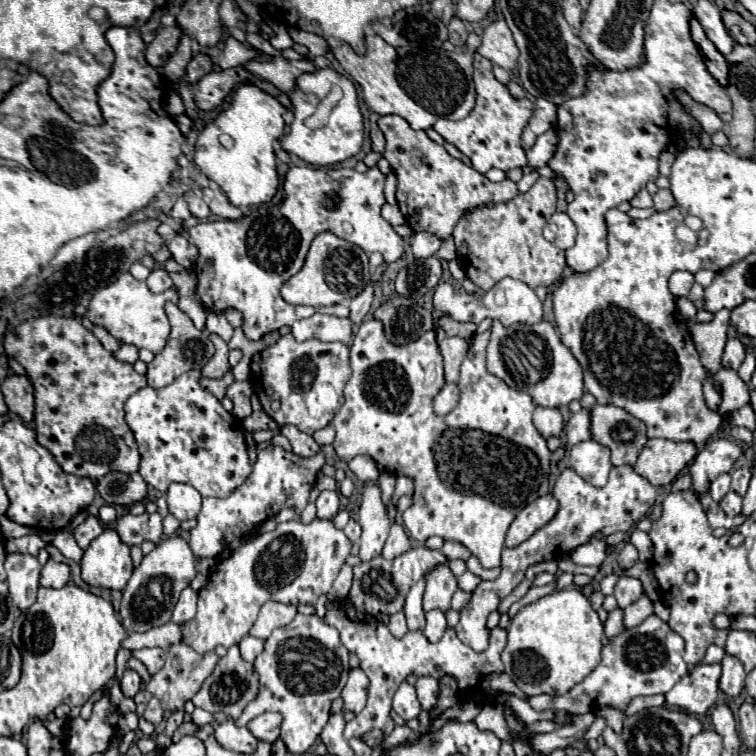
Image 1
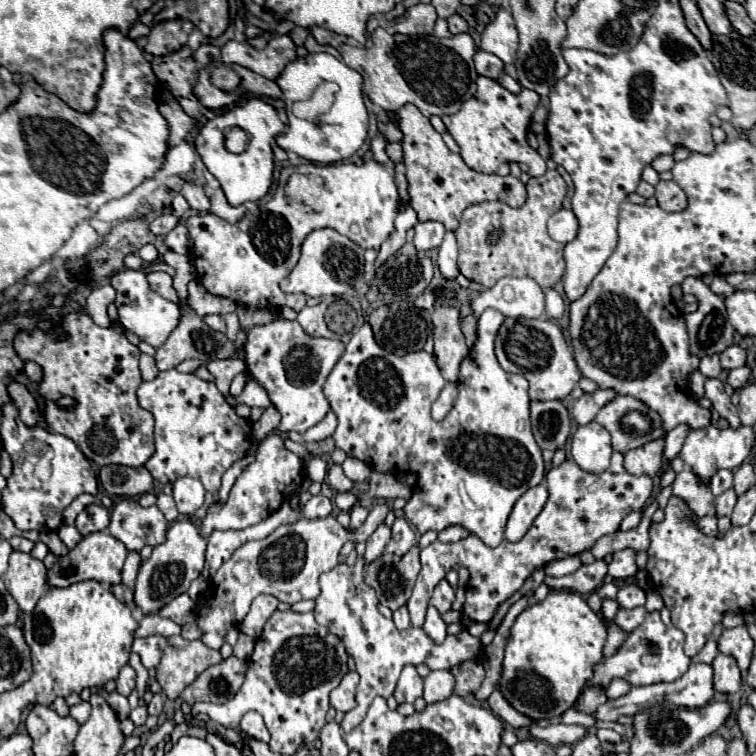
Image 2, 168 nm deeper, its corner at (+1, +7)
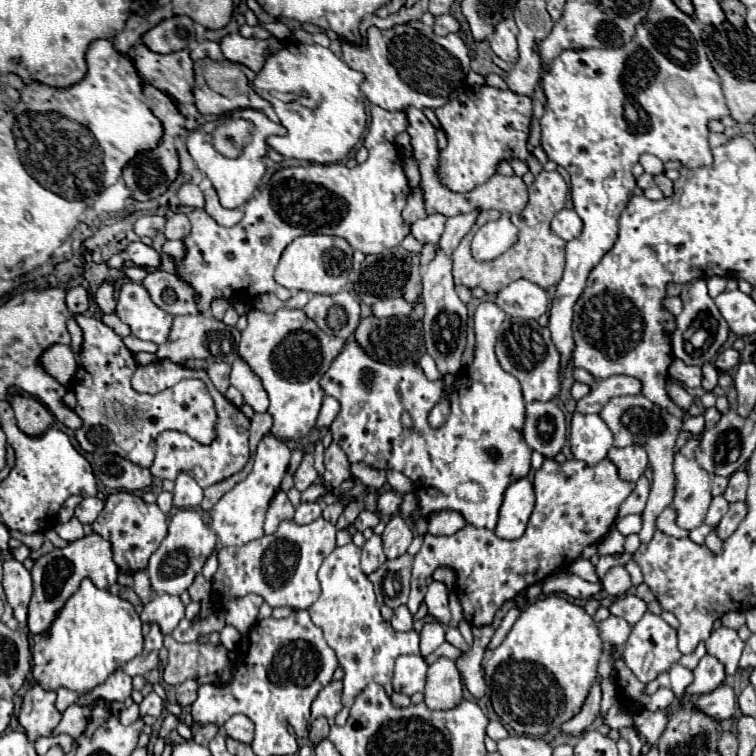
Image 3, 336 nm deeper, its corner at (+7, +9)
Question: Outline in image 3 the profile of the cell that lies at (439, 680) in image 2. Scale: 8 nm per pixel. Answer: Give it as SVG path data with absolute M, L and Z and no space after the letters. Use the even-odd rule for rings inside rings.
M439 657L427 671L425 703L429 709L453 709L463 701L463 681L455 661Z

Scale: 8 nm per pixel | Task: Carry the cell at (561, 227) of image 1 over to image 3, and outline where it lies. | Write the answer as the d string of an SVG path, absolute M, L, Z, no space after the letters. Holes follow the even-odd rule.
M563 209L563 211L559 211L559 213L553 217L551 227L553 227L553 231L555 231L561 239L571 241L571 239L575 239L575 237L581 233L583 221L581 221L581 217L579 217L573 209Z

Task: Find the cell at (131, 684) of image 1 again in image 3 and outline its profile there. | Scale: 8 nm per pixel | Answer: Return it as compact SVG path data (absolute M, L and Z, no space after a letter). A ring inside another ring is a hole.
M121 669L115 671L105 683L97 685L95 689L91 689L89 693L81 695L77 699L79 705L85 705L89 709L95 707L97 699L105 699L105 701L127 701L131 697L133 685L131 685L131 677L125 675Z

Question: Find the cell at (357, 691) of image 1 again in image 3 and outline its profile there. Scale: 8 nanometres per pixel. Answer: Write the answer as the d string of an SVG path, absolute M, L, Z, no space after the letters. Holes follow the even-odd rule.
M331 681L315 697L311 705L311 721L317 717L331 719L339 711L341 711L341 681Z

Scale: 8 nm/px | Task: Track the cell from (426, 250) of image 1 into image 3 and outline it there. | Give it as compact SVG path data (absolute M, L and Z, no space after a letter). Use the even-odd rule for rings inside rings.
M429 215L425 219L415 221L411 225L411 233L423 245L425 243L439 243L439 239L443 235L443 229L445 229L445 221L447 221L445 215Z

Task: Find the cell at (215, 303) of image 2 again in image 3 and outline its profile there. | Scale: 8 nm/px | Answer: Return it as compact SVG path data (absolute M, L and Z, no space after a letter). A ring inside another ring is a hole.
M153 269L143 279L143 287L151 295L151 301L169 315L195 315L197 305L193 299L193 289L177 275Z

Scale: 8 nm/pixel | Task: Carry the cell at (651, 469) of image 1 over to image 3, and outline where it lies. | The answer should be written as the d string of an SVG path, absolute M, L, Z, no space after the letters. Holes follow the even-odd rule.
M637 445L623 447L623 449L611 447L607 459L617 467L619 477L625 481L637 481L647 467L647 453L643 447Z

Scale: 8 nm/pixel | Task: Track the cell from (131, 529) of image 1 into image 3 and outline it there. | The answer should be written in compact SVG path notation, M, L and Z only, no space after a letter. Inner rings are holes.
M117 491L107 497L101 515L91 523L93 533L101 535L105 541L111 543L113 561L117 563L119 571L123 573L137 573L147 569L147 561L151 553L159 547L163 537L167 535L167 517L157 507L157 503L147 505L139 495L129 491Z

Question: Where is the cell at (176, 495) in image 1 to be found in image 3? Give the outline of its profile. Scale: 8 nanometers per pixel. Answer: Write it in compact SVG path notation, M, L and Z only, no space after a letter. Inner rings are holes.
M181 473L175 479L173 505L179 509L191 509L197 507L201 501L203 501L203 489L197 485L197 481L191 475Z

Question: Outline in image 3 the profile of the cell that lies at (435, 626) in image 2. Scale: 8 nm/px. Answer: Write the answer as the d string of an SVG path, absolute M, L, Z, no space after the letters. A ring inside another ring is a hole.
M427 623L421 629L421 655L431 655L441 643L445 643L445 627L441 623Z

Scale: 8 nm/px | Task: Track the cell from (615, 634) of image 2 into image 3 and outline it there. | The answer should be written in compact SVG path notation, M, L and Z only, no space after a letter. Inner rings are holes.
M597 679L595 685L591 687L591 691L589 691L589 695L587 695L581 711L573 719L569 719L569 723L563 723L561 731L569 733L573 737L579 737L597 719L597 715L599 715L599 703L601 703L601 687L599 687L599 679Z

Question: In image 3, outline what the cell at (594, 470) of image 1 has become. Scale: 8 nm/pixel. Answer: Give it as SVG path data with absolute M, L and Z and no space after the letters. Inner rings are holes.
M575 411L571 419L569 443L575 459L585 461L587 465L597 465L613 447L613 433L599 415Z

